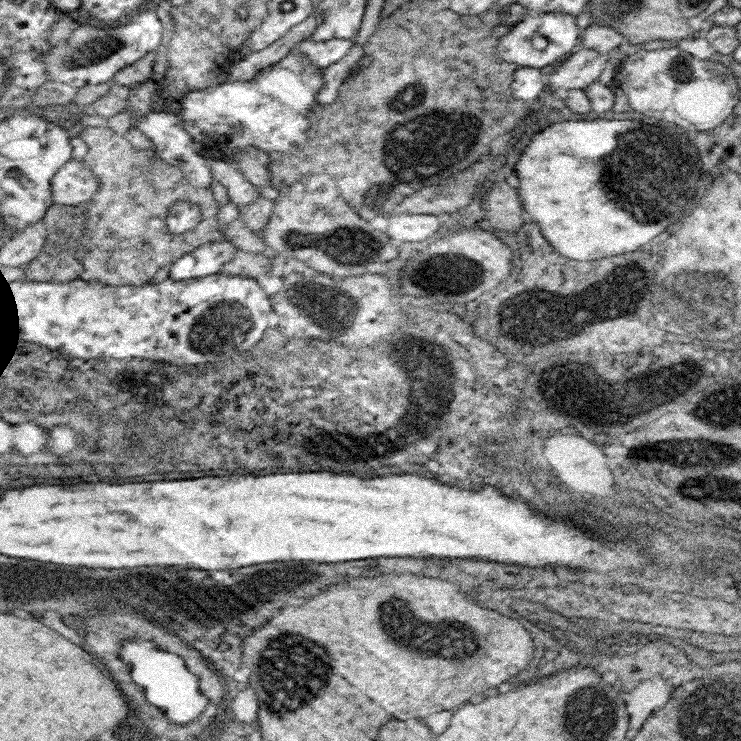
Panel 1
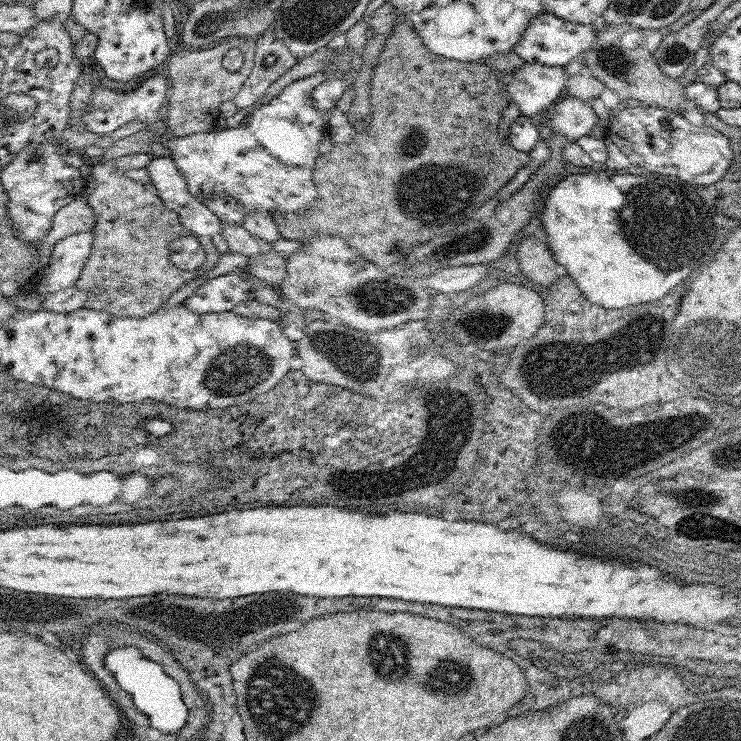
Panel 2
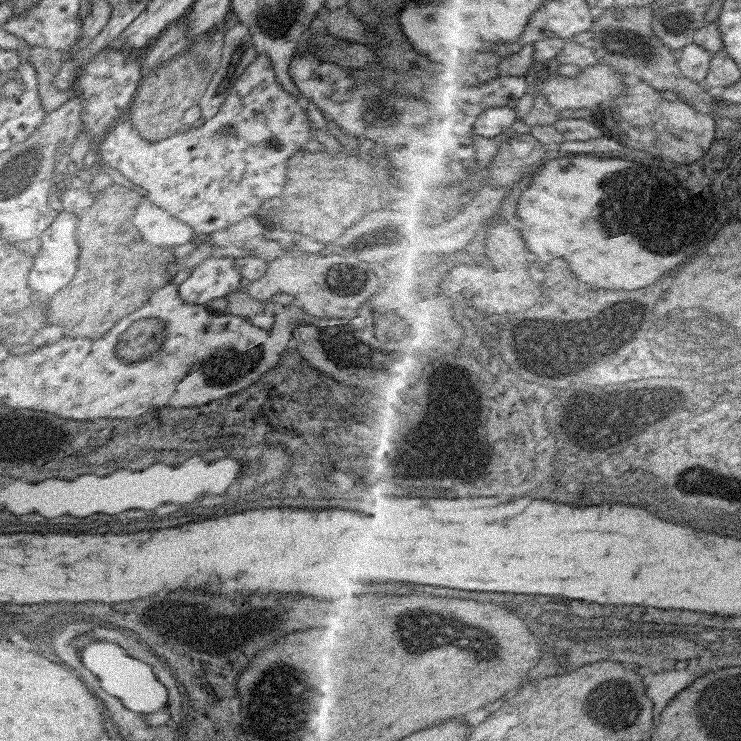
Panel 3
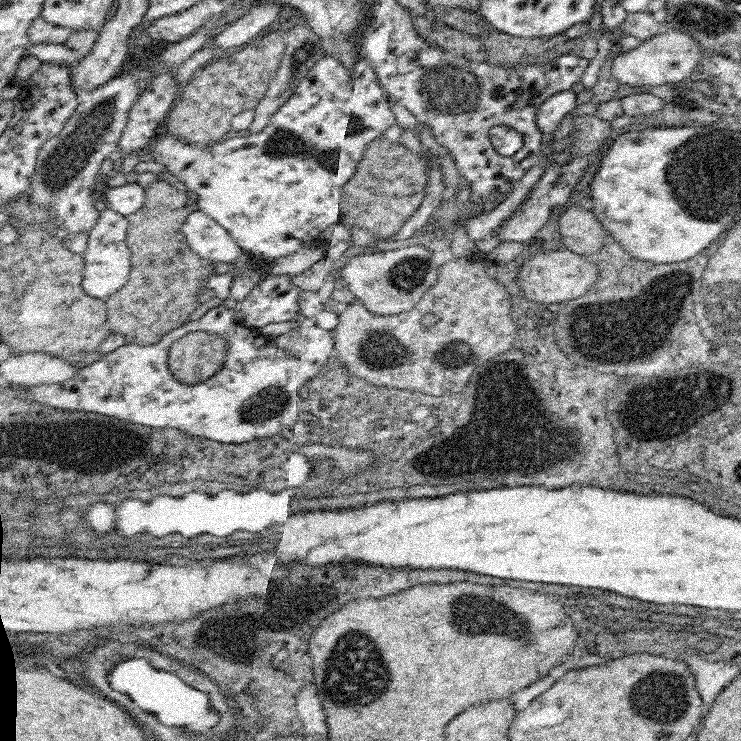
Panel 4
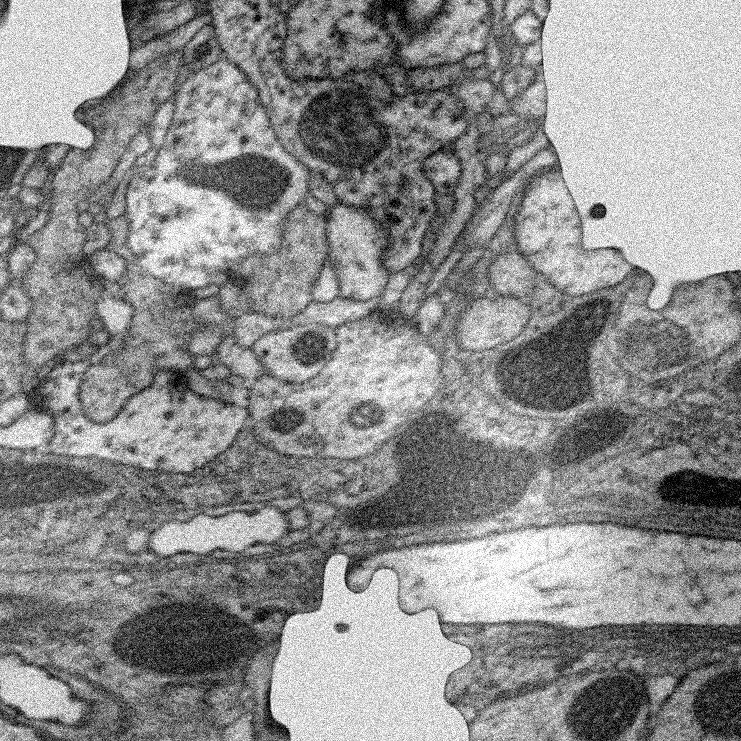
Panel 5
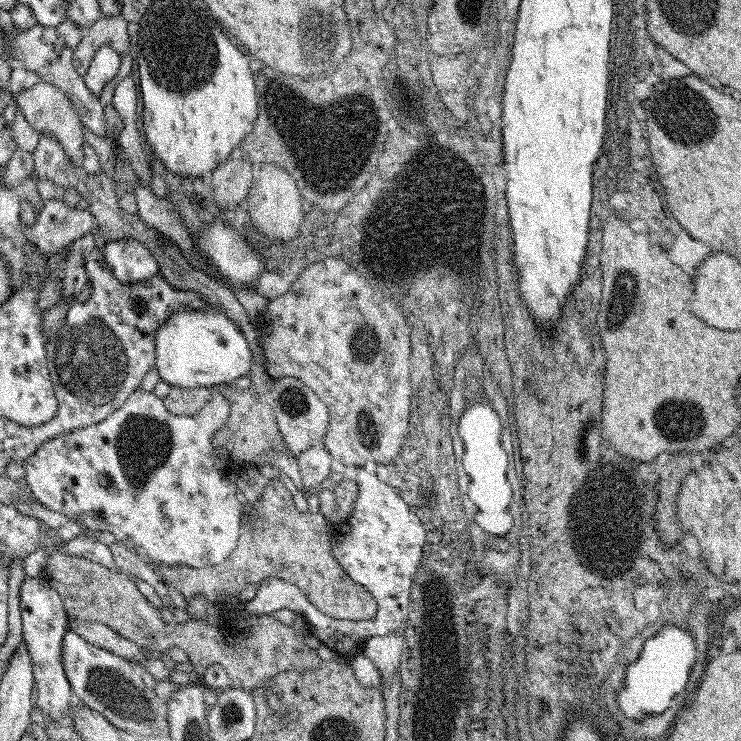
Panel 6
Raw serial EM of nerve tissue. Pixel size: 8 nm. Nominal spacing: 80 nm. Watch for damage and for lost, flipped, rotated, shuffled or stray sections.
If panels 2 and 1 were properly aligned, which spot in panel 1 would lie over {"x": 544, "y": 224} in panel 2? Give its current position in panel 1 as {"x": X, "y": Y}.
{"x": 528, "y": 173}

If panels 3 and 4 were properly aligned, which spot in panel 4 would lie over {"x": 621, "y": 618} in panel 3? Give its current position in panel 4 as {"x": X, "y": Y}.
{"x": 667, "y": 614}

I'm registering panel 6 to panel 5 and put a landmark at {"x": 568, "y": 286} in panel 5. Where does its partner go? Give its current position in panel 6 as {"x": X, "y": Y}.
{"x": 249, "y": 131}

